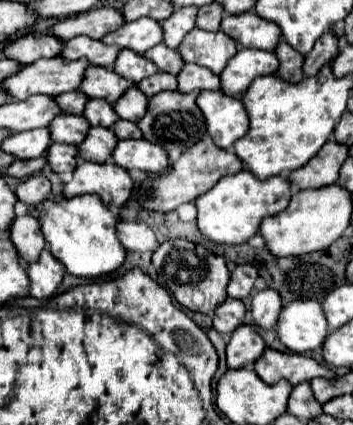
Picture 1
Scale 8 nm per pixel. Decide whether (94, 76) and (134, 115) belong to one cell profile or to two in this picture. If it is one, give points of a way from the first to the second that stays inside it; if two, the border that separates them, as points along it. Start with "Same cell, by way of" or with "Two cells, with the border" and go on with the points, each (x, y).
Two cells, with the border (112, 104), (115, 104), (115, 101), (119, 99), (119, 97), (123, 95), (123, 93), (127, 91), (129, 87), (134, 87), (135, 85)

